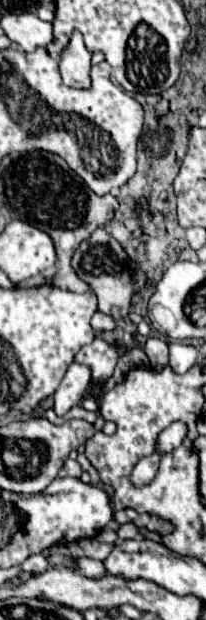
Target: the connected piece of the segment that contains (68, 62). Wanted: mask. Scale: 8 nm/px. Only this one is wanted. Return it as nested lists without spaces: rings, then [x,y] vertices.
[[[74,32],[70,46],[60,58],[60,74],[66,86],[72,88],[90,88],[90,68],[92,54],[86,50],[82,34]]]

